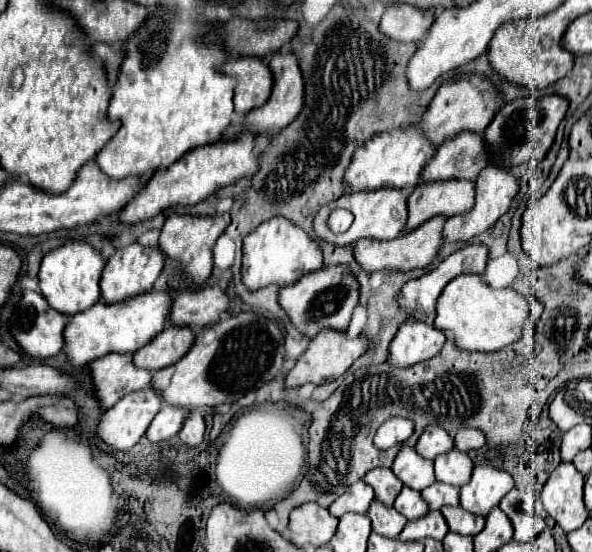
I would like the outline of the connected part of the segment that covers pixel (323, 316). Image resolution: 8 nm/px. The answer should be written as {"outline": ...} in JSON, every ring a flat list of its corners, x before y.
{"outline":[[326,266,308,276,302,276,298,282,280,288,278,304,290,318,292,326,306,338,314,338,316,332,324,328,346,330,352,310,358,304,358,282,348,272,346,266]]}

